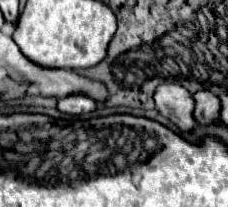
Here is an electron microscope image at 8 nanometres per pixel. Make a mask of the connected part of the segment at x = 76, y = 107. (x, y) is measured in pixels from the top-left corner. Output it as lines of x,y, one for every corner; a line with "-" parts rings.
67,96
67,98
59,98
57,110
59,112
65,112
65,114
79,116
79,114
95,112
97,110
97,104
95,104
95,100
91,100
87,96

